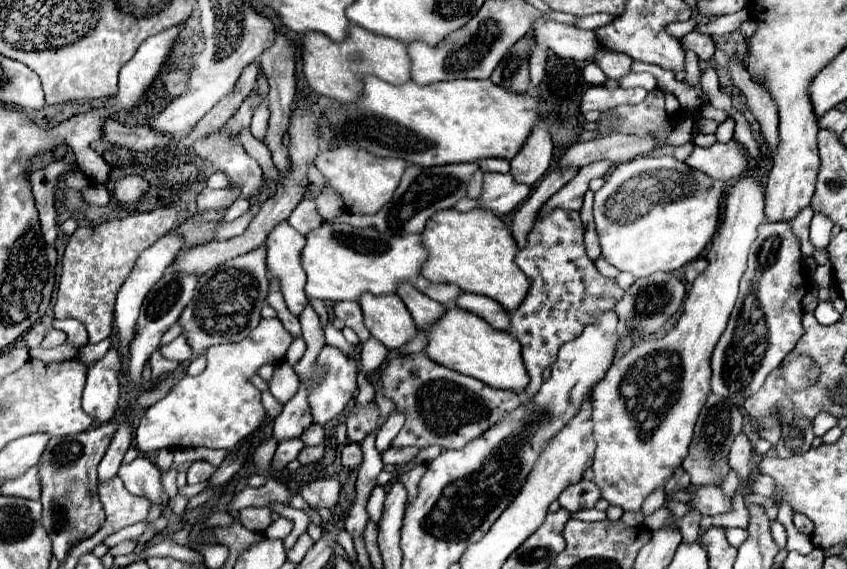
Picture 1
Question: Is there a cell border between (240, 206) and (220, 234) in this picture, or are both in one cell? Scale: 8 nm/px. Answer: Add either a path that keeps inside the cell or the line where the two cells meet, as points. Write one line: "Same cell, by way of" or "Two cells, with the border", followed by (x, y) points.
Two cells, with the border (222, 220), (232, 223), (249, 210), (252, 201)

